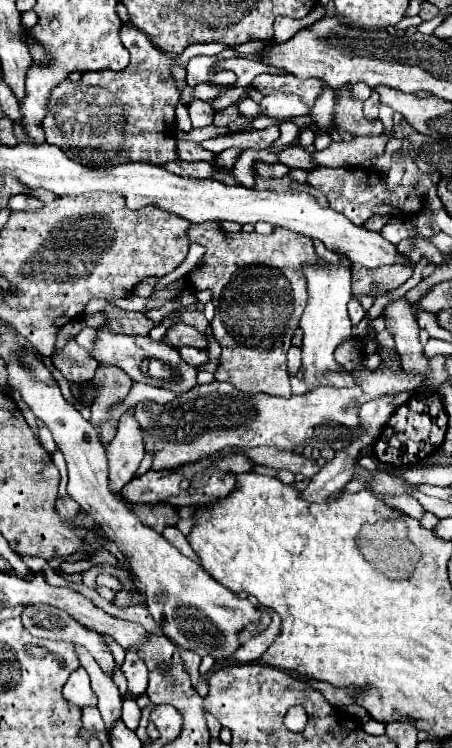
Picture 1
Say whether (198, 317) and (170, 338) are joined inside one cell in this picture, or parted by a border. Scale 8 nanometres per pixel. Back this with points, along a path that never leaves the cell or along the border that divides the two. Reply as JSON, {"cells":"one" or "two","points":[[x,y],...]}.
{"cells":"two","points":[[176,321],[193,325],[195,328],[198,328],[198,331],[205,332]]}

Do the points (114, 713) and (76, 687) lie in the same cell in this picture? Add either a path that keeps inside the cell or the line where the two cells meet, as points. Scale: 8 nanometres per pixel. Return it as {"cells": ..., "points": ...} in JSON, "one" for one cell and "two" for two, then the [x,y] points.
{"cells":"two","points":[[81,666],[87,671],[87,674],[89,675],[92,691],[94,691],[95,698],[97,698],[97,706]]}

